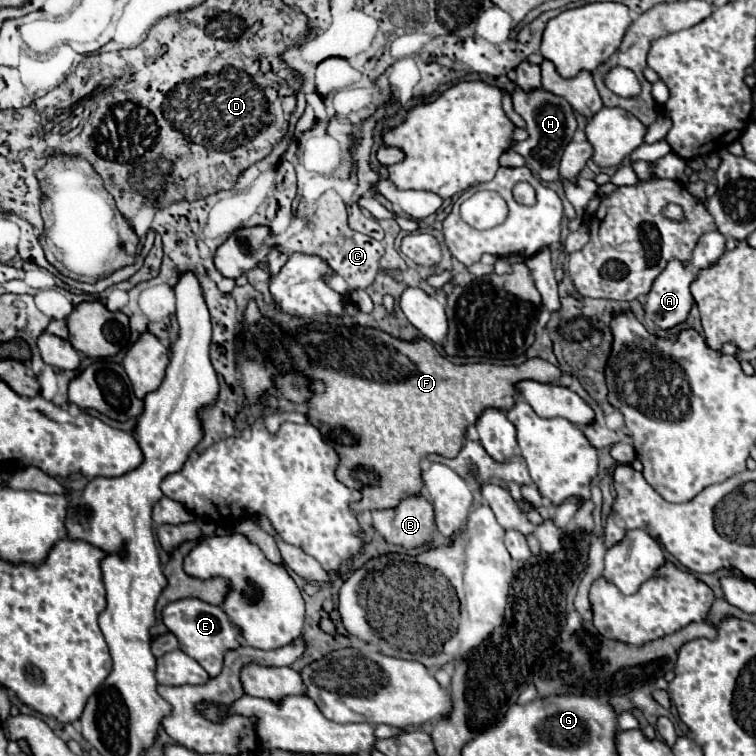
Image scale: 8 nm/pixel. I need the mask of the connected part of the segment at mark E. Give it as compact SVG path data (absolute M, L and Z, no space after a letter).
M183 598L183 600L169 602L163 608L163 624L169 628L169 632L177 636L179 648L191 658L195 658L211 678L219 676L223 668L225 652L241 646L241 630L229 620L223 608L207 604L199 598Z

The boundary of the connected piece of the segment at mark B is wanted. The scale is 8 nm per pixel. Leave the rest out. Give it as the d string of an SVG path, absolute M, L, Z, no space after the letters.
M421 496L405 498L405 502L393 510L373 512L373 528L389 544L407 550L425 546L435 532L433 504Z

